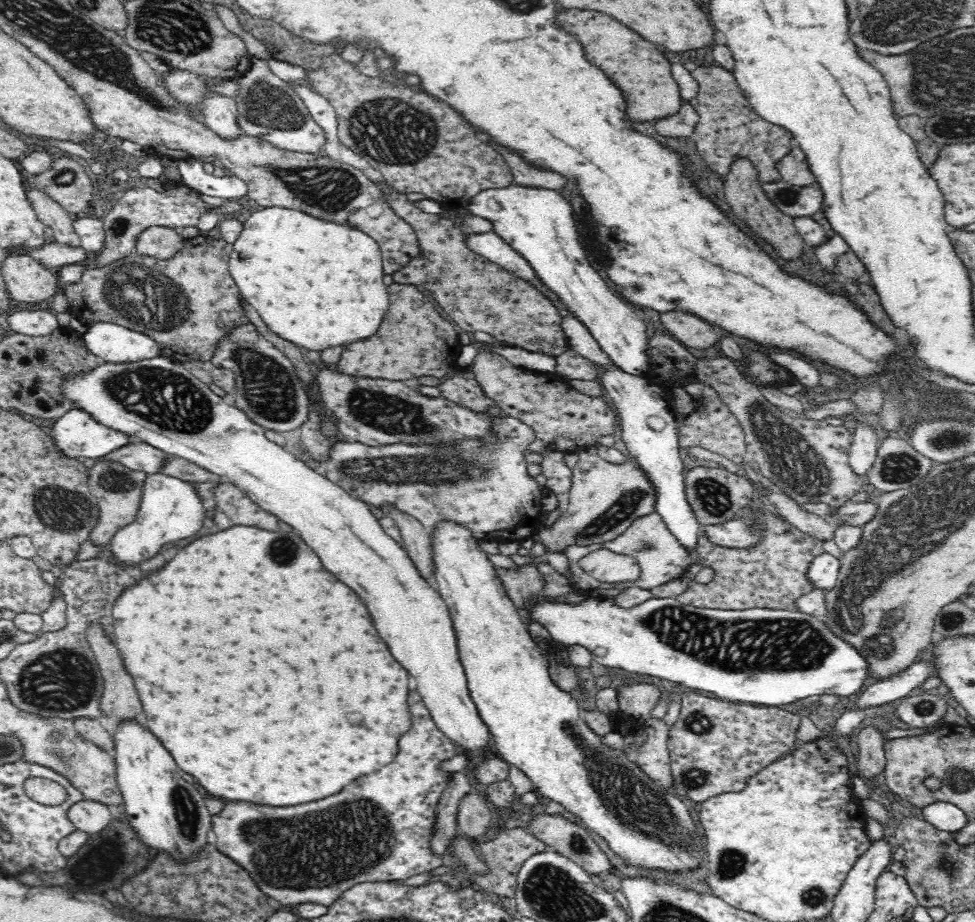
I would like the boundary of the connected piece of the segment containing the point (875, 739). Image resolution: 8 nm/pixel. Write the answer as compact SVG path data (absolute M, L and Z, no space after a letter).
M864 726L858 730L860 760L858 768L866 778L878 776L886 768L886 738L884 730L878 726Z

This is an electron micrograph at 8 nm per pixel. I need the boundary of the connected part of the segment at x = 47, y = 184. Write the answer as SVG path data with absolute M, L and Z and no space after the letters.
M58 156L52 160L46 172L34 178L32 186L54 204L62 206L68 214L80 216L90 202L92 178L88 176L84 162L68 156Z

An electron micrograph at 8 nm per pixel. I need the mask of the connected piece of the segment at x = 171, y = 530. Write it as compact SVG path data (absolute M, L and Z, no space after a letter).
M146 474L146 482L142 488L142 508L134 524L124 526L112 538L112 552L118 560L126 560L128 564L136 564L146 560L148 556L158 554L166 542L182 540L196 534L202 528L204 520L204 504L198 496L196 482L172 478L166 474Z

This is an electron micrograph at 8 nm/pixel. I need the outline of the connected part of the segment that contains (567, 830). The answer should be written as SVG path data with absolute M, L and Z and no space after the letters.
M542 816L538 820L534 820L530 824L530 836L534 836L538 842L542 842L546 848L550 848L552 852L558 852L560 856L572 860L576 866L580 866L586 874L590 876L608 876L610 870L614 870L614 866L610 864L610 858L608 854L594 842L594 836L588 834L586 828L566 820L564 816Z

